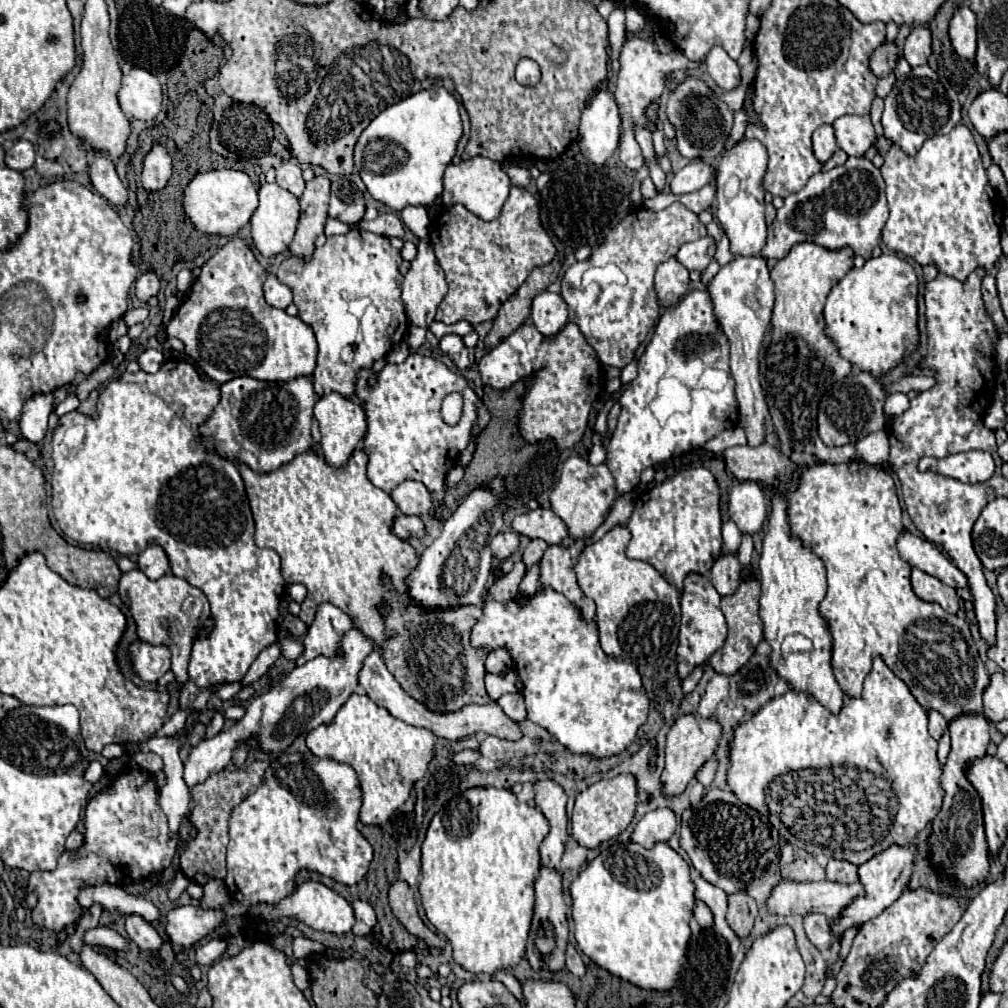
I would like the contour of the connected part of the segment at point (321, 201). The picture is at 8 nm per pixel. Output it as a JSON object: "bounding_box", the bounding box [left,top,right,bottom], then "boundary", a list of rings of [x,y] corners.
{"bounding_box":[290,176,330,258],"boundary":[[[316,176],[312,182],[306,182],[306,190],[300,196],[300,224],[290,244],[292,254],[310,258],[314,250],[314,240],[322,234],[324,222],[328,218],[328,200],[330,180],[326,176]]]}

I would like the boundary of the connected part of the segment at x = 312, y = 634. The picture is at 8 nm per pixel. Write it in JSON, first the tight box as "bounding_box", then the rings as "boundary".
{"bounding_box":[296,602,352,666],"boundary":[[[322,602],[316,610],[314,622],[310,624],[302,644],[304,652],[296,658],[296,664],[302,666],[308,660],[324,654],[334,656],[340,652],[340,638],[346,630],[352,628],[352,620],[340,608],[332,606],[330,602]]]}

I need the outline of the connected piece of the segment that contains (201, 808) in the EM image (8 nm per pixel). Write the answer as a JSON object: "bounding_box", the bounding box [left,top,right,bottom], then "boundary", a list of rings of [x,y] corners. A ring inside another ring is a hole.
{"bounding_box":[180,760,268,886],"boundary":[[[254,760],[248,768],[224,768],[222,772],[210,776],[206,782],[192,788],[194,808],[190,822],[196,828],[196,836],[188,842],[186,850],[180,854],[180,868],[188,880],[204,886],[220,874],[220,836],[222,836],[222,874],[226,874],[226,844],[228,844],[228,818],[234,806],[238,806],[248,794],[256,792],[262,784],[268,760]]]}

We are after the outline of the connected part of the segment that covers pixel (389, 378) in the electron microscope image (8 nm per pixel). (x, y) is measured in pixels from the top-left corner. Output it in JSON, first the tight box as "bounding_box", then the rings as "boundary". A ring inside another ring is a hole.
{"bounding_box":[354,352,478,492],"boundary":[[[414,352],[402,364],[386,364],[380,372],[372,372],[370,368],[360,368],[356,376],[354,394],[362,400],[366,412],[366,424],[368,424],[368,430],[362,440],[364,452],[368,454],[368,480],[384,492],[394,490],[404,480],[416,480],[422,482],[430,492],[442,492],[446,474],[454,466],[456,462],[454,458],[468,446],[470,432],[476,422],[474,402],[478,398],[474,390],[468,388],[466,380],[458,372],[450,370],[444,362]],[[370,376],[376,378],[374,384],[370,384]],[[450,392],[460,392],[464,396],[464,414],[456,426],[446,426],[446,422],[440,416],[440,404],[444,396],[448,396]]]}

